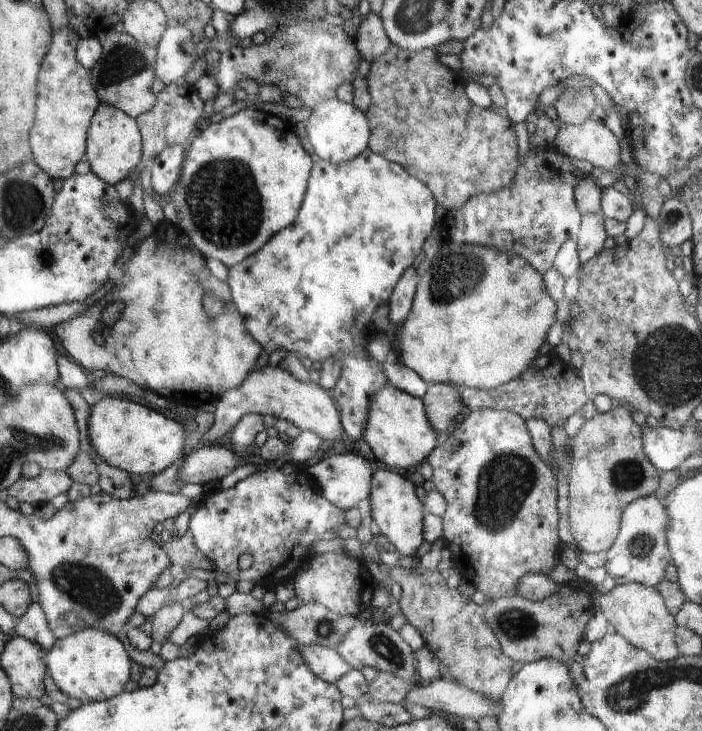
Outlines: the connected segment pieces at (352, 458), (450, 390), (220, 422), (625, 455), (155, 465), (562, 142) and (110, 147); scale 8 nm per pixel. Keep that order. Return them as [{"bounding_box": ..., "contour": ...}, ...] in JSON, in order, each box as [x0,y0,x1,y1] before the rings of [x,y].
[{"bounding_box":[305,453,375,511],"contour":[[[350,453],[333,454],[314,465],[310,464],[305,470],[307,476],[324,492],[324,496],[333,505],[345,511],[358,507],[358,504],[364,498],[369,498],[375,471],[374,463],[364,459],[360,455]]]},{"bounding_box":[422,383,463,434],"contour":[[[428,383],[422,399],[435,431],[446,434],[452,420],[462,412],[463,398],[460,398],[458,387],[448,383]]]},{"bounding_box":[204,366,343,443],"contour":[[[264,366],[247,376],[242,386],[226,391],[216,402],[214,423],[210,430],[204,433],[204,438],[212,442],[235,430],[239,420],[248,413],[270,414],[274,418],[284,421],[287,419],[302,431],[316,434],[320,440],[333,443],[340,440],[343,425],[338,406],[327,390],[319,384],[300,381],[286,369],[279,366]]]},{"bounding_box":[568,404,658,553],"contour":[[[613,404],[612,408],[604,413],[597,413],[593,418],[585,419],[584,424],[580,427],[580,430],[577,432],[576,436],[572,439],[570,443],[570,452],[571,452],[571,464],[570,470],[568,471],[568,484],[569,484],[569,529],[572,535],[572,538],[577,542],[578,547],[587,553],[598,553],[607,551],[616,536],[618,536],[618,531],[620,528],[620,521],[622,518],[622,513],[624,508],[636,500],[636,498],[642,498],[642,496],[648,496],[648,494],[654,494],[656,488],[658,488],[658,472],[656,468],[651,463],[651,459],[644,454],[642,450],[642,428],[632,420],[630,416],[630,410],[626,410],[625,405]]]},{"bounding_box":[88,395,186,476],"contour":[[[108,395],[99,396],[98,402],[91,406],[88,416],[88,438],[92,450],[106,464],[138,476],[140,474],[150,476],[166,471],[176,460],[186,456],[184,454],[186,434],[182,424],[142,404],[124,398],[108,398]]]},{"bounding_box":[552,120,621,170],"contour":[[[585,120],[582,124],[561,123],[552,147],[564,156],[586,160],[602,170],[621,164],[620,144],[604,121]]]},{"bounding_box":[84,102,142,185],"contour":[[[101,102],[87,130],[84,158],[88,160],[91,172],[100,177],[102,181],[115,185],[128,178],[128,174],[140,163],[140,156],[142,156],[142,144],[140,144],[140,132],[138,132],[134,117]]]}]

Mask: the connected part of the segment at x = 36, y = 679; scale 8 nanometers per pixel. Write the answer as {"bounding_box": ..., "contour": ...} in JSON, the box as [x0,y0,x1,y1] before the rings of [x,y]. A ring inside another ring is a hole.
{"bounding_box":[1,635,47,700],"contour":[[[20,635],[9,639],[8,646],[4,651],[1,665],[11,679],[12,692],[16,698],[36,698],[39,700],[46,692],[46,685],[44,680],[47,678],[47,648],[44,645],[26,640]]]}

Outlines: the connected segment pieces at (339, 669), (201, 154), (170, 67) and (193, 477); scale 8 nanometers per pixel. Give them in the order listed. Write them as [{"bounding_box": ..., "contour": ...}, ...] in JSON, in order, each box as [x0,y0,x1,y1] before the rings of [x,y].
[{"bounding_box":[298,644,351,685],"contour":[[[300,644],[298,647],[308,663],[308,668],[311,668],[317,677],[323,678],[328,684],[336,685],[337,680],[340,680],[340,677],[351,668],[336,649],[316,644]]]},{"bounding_box":[171,108,312,268],"contour":[[[247,108],[242,109],[233,116],[228,116],[228,118],[224,117],[221,122],[204,123],[186,145],[183,175],[180,176],[180,180],[175,184],[171,193],[171,201],[178,213],[179,226],[191,237],[192,244],[195,245],[204,256],[214,258],[214,260],[220,260],[227,268],[234,266],[234,264],[242,263],[250,254],[256,254],[276,232],[280,232],[284,226],[290,226],[290,224],[296,220],[298,211],[303,204],[302,198],[306,198],[307,183],[310,182],[311,178],[310,170],[312,170],[310,154],[304,152],[304,148],[300,146],[298,138],[294,136],[294,132],[288,130],[288,126],[286,126],[280,118],[276,118],[276,115],[272,115],[261,109]]]},{"bounding_box":[156,26,197,85],"contour":[[[169,26],[159,42],[156,78],[166,85],[176,83],[194,66],[197,51],[194,36],[186,26]]]},{"bounding_box":[178,445,245,488],"contour":[[[212,445],[196,447],[186,458],[178,470],[178,480],[183,485],[201,484],[206,488],[245,464],[244,458],[231,450]]]}]

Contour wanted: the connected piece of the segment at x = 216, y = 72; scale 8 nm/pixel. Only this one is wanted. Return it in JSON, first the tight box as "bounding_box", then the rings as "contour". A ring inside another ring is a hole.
{"bounding_box":[204,19,361,109],"contour":[[[325,19],[284,23],[263,44],[247,48],[233,46],[220,55],[214,70],[206,67],[204,72],[208,75],[212,72],[220,92],[236,89],[243,80],[255,80],[258,84],[277,86],[282,93],[294,94],[302,106],[313,109],[324,100],[336,99],[338,86],[344,80],[352,82],[352,76],[358,70],[361,54],[342,27]]]}

